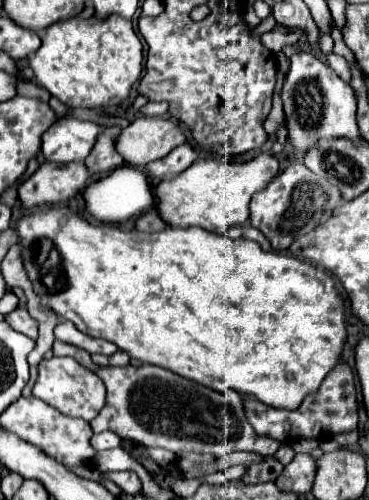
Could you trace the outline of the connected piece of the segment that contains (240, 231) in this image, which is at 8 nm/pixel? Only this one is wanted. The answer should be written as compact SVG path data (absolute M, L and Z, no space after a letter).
M243 224L243 226L235 226L235 228L229 228L227 230L227 236L229 238L247 238L247 240L255 240L263 250L271 250L271 246L269 246L269 242L267 242L267 238L259 232L259 230L255 230L251 224Z

